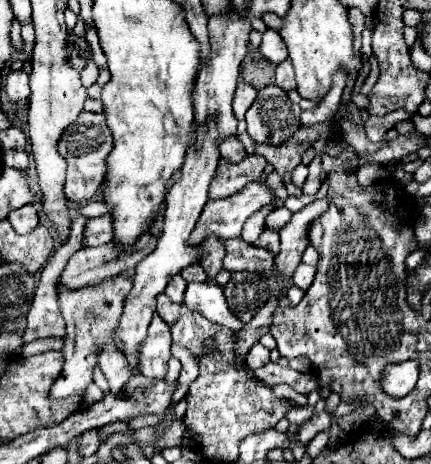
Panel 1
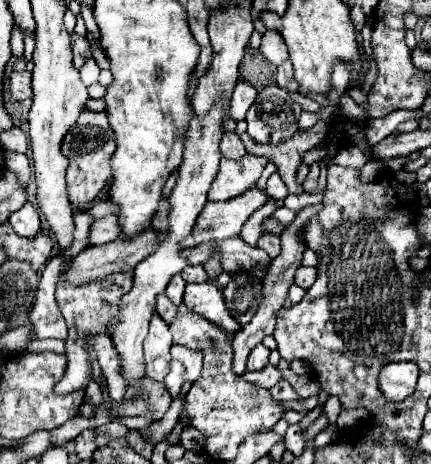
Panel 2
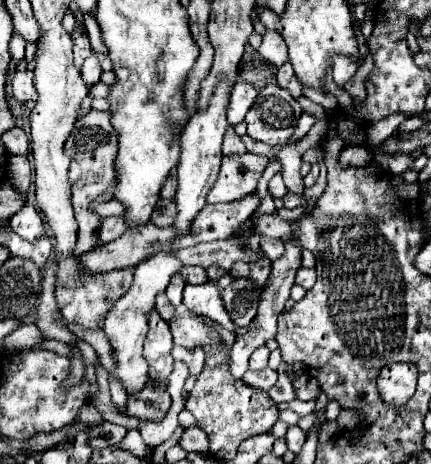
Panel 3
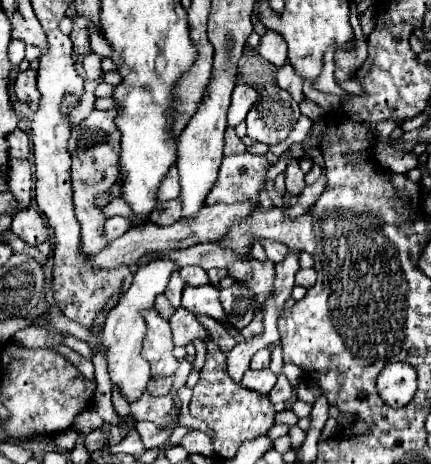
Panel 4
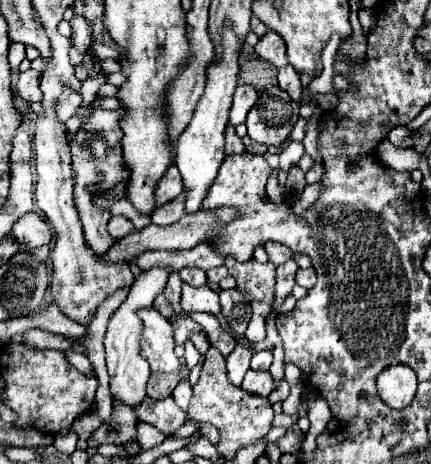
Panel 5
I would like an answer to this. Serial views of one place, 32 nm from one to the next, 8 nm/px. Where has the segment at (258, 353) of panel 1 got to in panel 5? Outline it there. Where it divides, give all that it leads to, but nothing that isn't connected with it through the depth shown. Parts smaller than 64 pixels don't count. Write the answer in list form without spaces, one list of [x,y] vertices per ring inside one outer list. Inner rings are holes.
[[[260,350],[260,352],[256,352],[254,356],[252,356],[252,364],[250,364],[250,368],[252,370],[268,370],[270,368],[270,364],[272,364],[272,352],[270,350]]]

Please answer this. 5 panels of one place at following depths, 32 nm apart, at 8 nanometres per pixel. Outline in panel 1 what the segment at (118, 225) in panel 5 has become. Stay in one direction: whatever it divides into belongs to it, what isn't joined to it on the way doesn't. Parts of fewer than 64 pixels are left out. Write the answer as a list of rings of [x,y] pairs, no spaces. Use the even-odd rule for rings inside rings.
[[[102,216],[102,218],[90,218],[86,224],[86,240],[84,246],[100,246],[114,240],[114,218]]]

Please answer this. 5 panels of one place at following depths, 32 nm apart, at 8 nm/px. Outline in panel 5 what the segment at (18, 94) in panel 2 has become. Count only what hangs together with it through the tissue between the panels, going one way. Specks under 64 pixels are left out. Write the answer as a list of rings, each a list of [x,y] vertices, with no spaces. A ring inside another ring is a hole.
[[[26,70],[20,74],[18,80],[18,94],[26,100],[26,102],[42,102],[42,90],[40,90],[40,80],[42,80],[42,72],[40,70]]]

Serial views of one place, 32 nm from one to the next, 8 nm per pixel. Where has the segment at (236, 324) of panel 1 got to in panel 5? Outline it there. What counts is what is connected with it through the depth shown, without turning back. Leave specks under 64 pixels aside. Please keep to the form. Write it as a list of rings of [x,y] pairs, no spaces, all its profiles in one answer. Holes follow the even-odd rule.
[[[182,286],[182,298],[180,298],[180,306],[184,312],[192,314],[192,312],[208,312],[218,316],[220,314],[220,302],[218,302],[218,294],[212,292],[208,286]]]

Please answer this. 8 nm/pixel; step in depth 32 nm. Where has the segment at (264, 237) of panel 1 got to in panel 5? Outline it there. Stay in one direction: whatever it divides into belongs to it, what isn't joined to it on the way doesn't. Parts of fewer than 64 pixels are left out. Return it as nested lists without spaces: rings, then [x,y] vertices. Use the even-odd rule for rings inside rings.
[[[268,242],[264,248],[266,248],[266,252],[268,252],[270,262],[276,264],[276,266],[284,264],[286,260],[290,260],[290,258],[294,256],[294,252],[292,252],[286,244],[280,244],[280,242]]]

